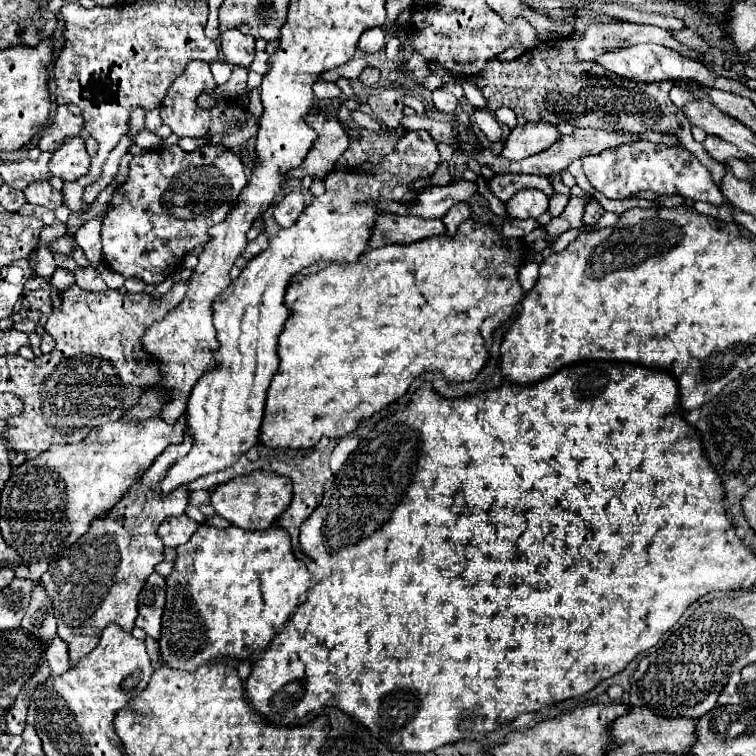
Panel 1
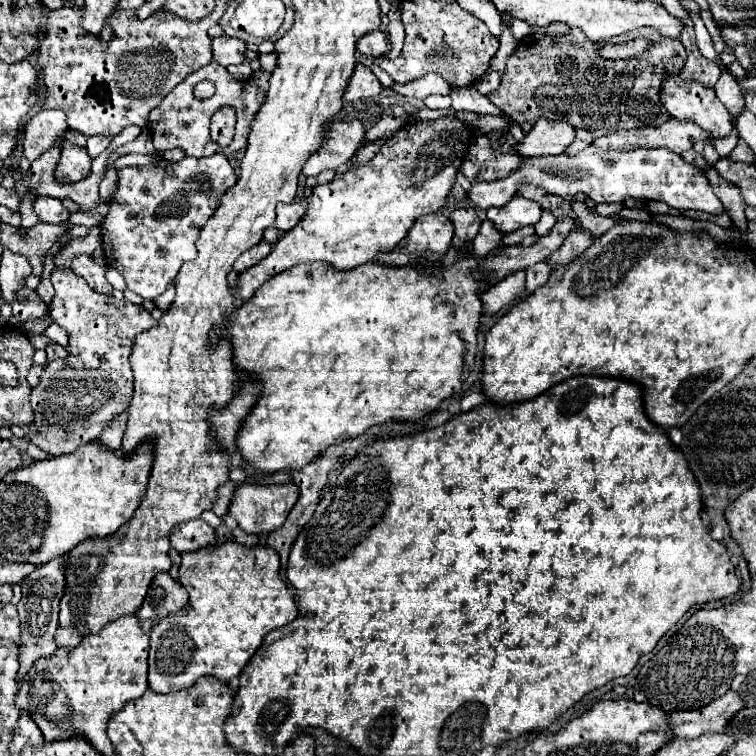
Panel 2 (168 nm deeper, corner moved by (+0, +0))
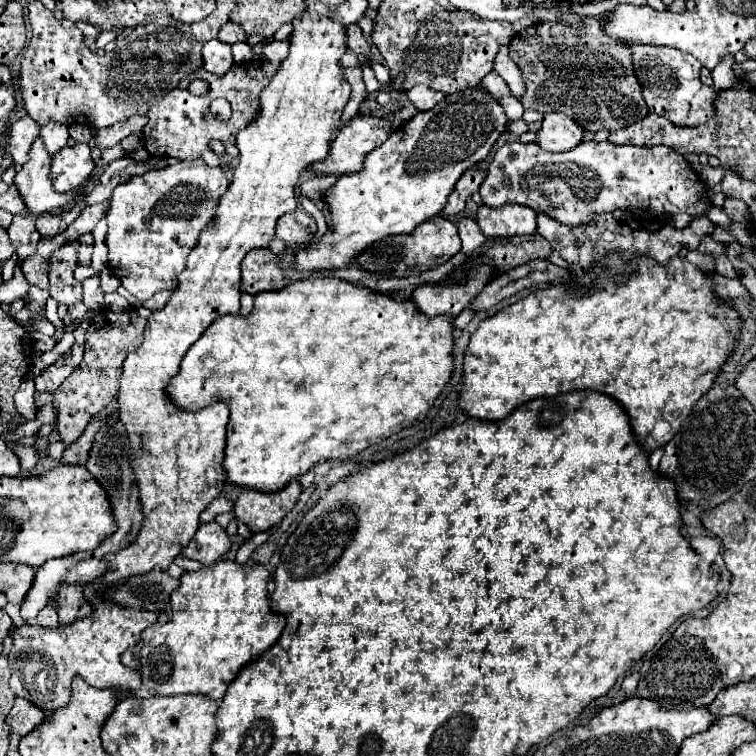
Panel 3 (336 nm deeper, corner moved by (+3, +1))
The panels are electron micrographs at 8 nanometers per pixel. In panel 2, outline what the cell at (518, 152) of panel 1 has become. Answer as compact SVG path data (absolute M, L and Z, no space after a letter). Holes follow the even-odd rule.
M537 120L525 134L523 142L515 146L523 156L555 156L563 154L575 140L575 128L561 120Z

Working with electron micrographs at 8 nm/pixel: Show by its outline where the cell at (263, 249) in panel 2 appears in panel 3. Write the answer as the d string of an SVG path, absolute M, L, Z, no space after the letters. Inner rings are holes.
M270 249L248 251L242 259L242 291L256 295L260 291L282 289L286 283L288 279Z

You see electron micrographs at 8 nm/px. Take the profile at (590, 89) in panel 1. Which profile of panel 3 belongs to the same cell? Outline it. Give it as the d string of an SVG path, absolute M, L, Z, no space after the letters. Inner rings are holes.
M594 19L588 23L584 33L574 33L564 25L536 23L514 35L514 39L510 41L510 57L522 71L522 79L526 85L526 91L520 99L524 109L532 109L538 113L558 111L570 115L574 123L592 133L602 129L622 129L626 125L636 123L638 119L644 119L650 113L646 101L642 99L642 85L632 69L632 49L624 43L618 43L602 35Z

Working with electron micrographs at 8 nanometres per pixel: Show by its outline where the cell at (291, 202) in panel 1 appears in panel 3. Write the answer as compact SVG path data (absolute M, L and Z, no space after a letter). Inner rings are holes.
M298 207L294 213L286 213L282 215L282 219L278 219L276 237L284 241L288 247L296 247L308 243L308 231L314 229L316 229L314 219L306 215L302 207Z

